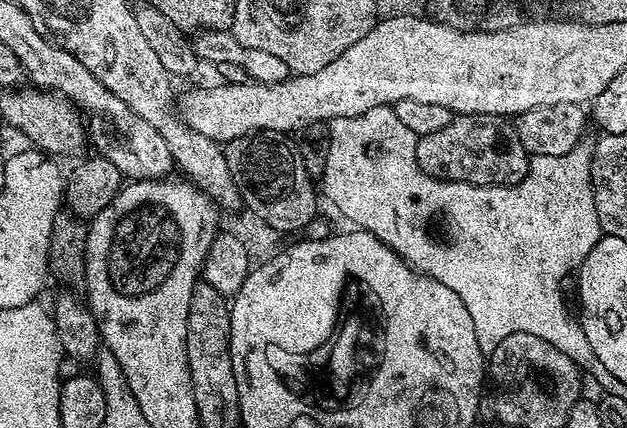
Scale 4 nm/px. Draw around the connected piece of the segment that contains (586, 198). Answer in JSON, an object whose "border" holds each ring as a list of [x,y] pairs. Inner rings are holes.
{"border":[[[581,143],[576,148],[566,151],[566,155],[532,157],[528,162],[528,174],[513,185],[471,185],[465,181],[445,181],[442,183],[438,177],[426,179],[426,175],[420,175],[422,171],[418,171],[420,164],[417,161],[408,161],[410,163],[408,165],[408,177],[404,177],[402,181],[374,181],[374,183],[366,181],[366,191],[364,191],[364,181],[356,183],[356,187],[354,187],[354,219],[351,224],[359,227],[363,232],[373,233],[382,244],[390,246],[398,256],[403,257],[413,269],[453,289],[462,299],[466,311],[470,311],[470,319],[474,323],[474,331],[478,335],[478,343],[481,349],[490,351],[494,347],[498,347],[498,343],[502,343],[502,339],[506,339],[506,335],[518,335],[519,333],[538,335],[538,339],[546,339],[546,343],[558,347],[558,351],[565,353],[581,371],[595,380],[598,377],[604,377],[606,366],[590,347],[590,342],[584,334],[581,322],[576,319],[572,321],[567,307],[564,306],[564,297],[560,294],[560,284],[563,283],[568,268],[572,268],[572,271],[579,270],[581,263],[586,259],[586,255],[590,255],[592,248],[601,239],[602,232],[598,211],[595,209],[595,191],[590,187],[589,162],[589,146]],[[432,217],[444,217],[444,225],[448,225],[448,237],[452,237],[452,241],[448,241],[448,245],[436,245],[436,241],[432,241],[432,237],[428,237],[428,221],[432,221]]]}

